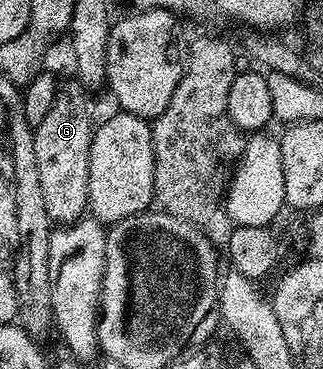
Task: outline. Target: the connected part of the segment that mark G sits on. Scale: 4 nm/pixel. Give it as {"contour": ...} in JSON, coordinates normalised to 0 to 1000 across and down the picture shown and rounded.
{"contour":[[[220,214],[211,230],[186,228],[167,279],[127,333],[105,341],[102,398],[127,472],[127,509],[139,526],[139,572],[152,572],[161,602],[183,615],[223,610],[272,575],[276,398],[288,325],[269,263],[272,244],[241,217]]]}

